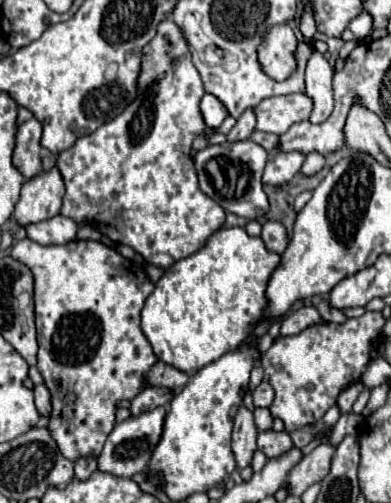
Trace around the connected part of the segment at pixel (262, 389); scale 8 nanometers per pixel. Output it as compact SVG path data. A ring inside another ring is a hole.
M261 383L255 391L253 391L253 403L255 407L269 407L271 401L273 401L273 387L269 383Z

